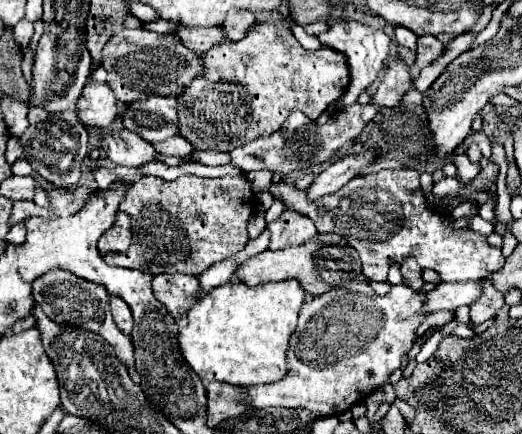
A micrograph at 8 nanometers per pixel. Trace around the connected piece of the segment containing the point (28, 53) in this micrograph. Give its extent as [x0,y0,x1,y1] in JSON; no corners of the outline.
[21,47,34,84]

